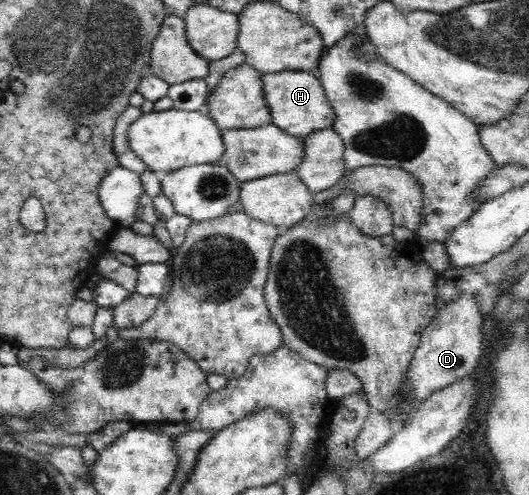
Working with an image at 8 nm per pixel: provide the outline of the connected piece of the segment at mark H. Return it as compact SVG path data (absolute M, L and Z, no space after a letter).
M283 70L277 73L260 73L262 90L271 114L271 124L293 137L309 135L312 131L331 128L334 111L326 98L322 83L313 73Z

